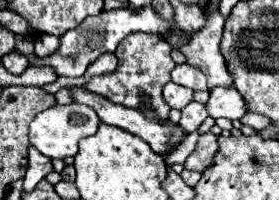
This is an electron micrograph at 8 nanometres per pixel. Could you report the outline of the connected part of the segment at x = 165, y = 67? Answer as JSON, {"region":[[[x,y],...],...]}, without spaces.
{"region":[[[131,33],[119,43],[115,55],[119,59],[117,69],[113,73],[91,77],[83,85],[83,89],[91,91],[95,95],[101,95],[101,97],[105,97],[113,103],[119,103],[123,107],[129,107],[129,109],[141,109],[141,103],[143,103],[143,97],[145,97],[147,107],[155,111],[155,117],[159,121],[165,121],[169,117],[169,107],[163,101],[161,89],[163,89],[165,83],[171,81],[171,71],[175,67],[173,59],[171,59],[171,45],[161,35]]]}

